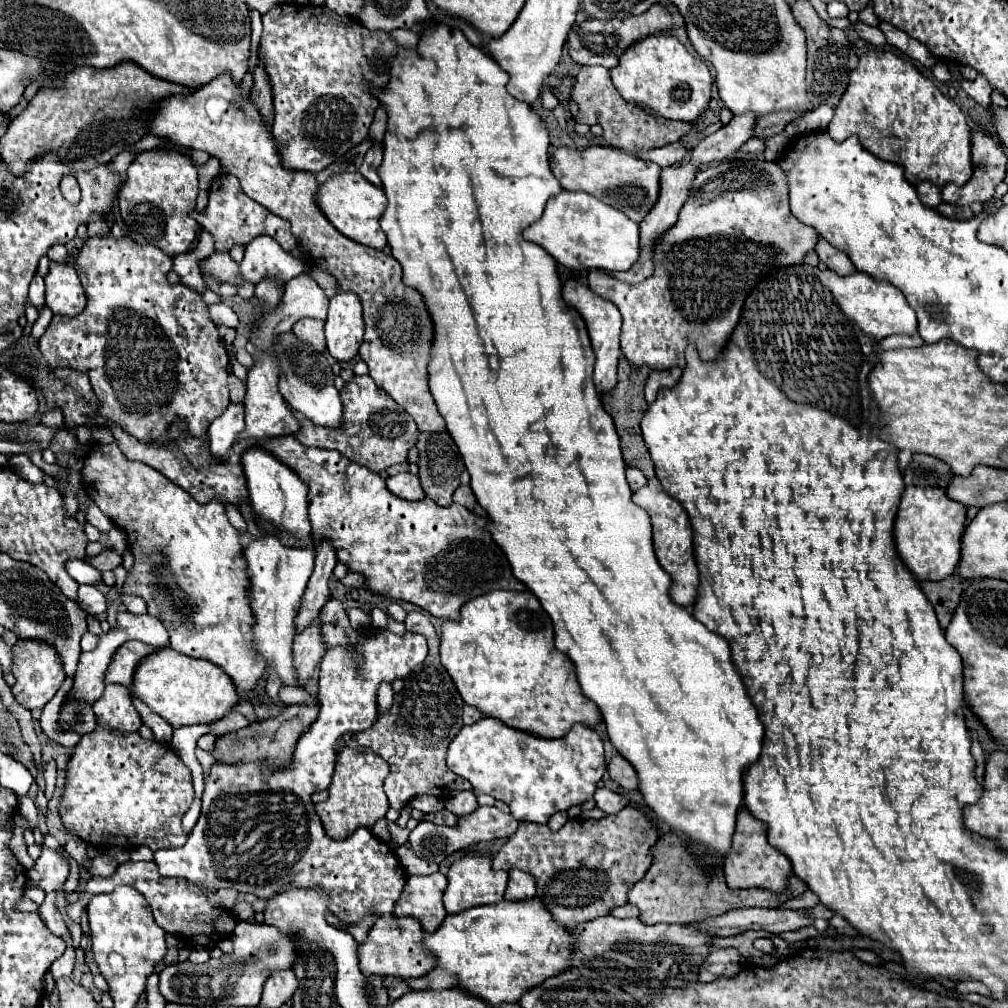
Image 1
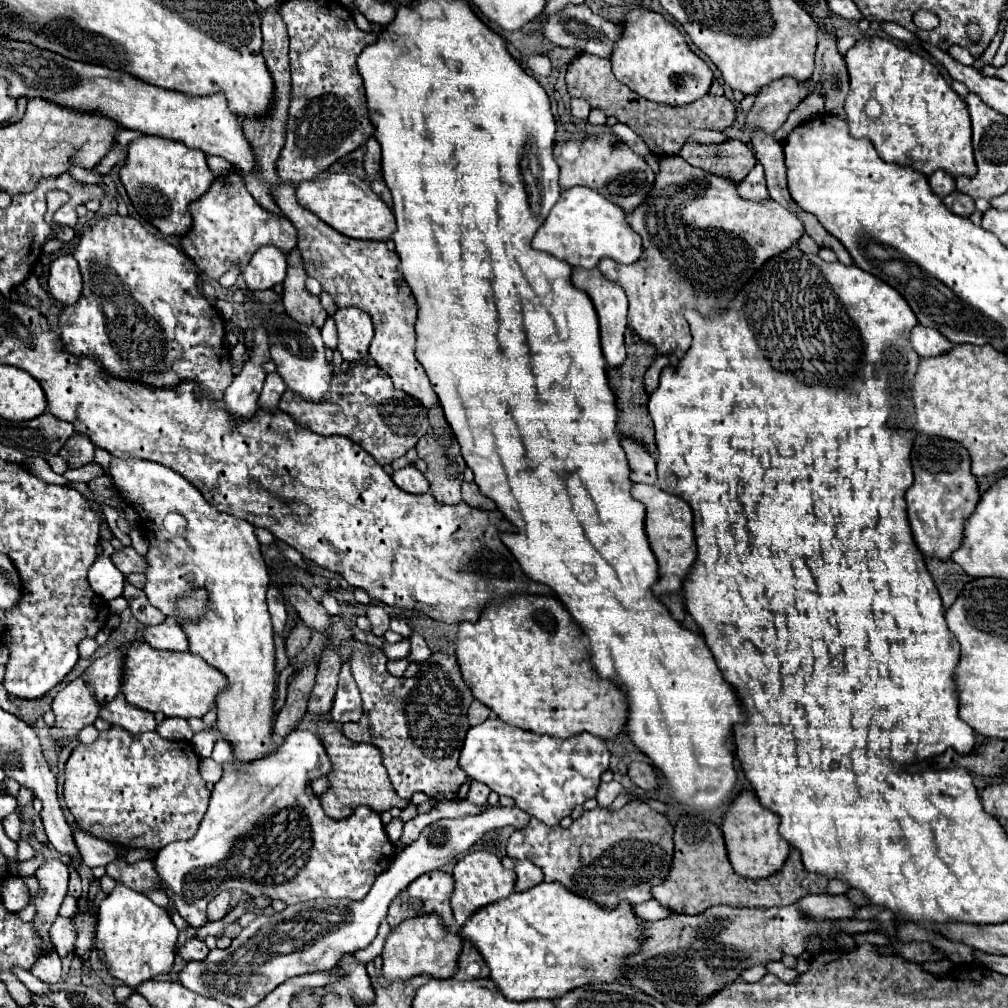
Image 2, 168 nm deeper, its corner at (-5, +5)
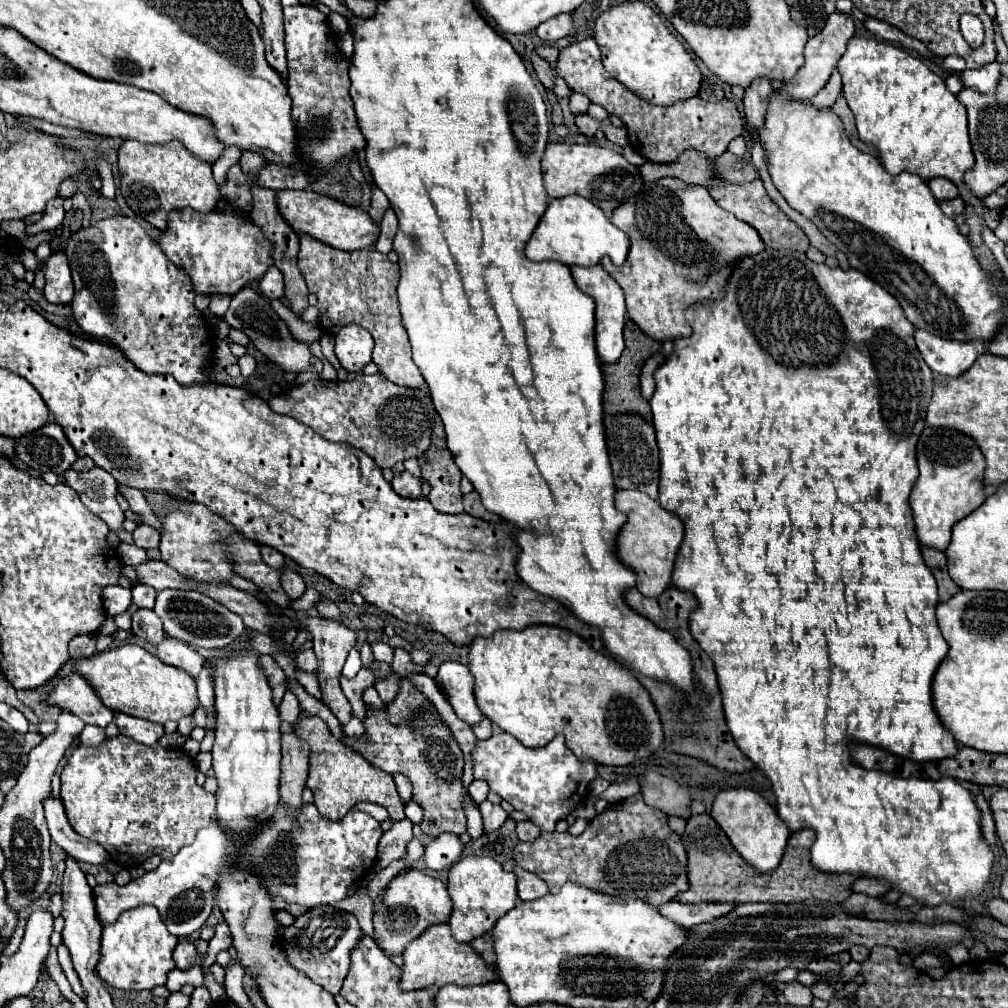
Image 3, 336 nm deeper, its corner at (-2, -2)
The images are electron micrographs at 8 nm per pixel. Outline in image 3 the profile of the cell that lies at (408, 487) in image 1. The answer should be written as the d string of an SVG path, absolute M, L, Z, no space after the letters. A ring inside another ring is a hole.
M403 471L403 473L397 473L391 481L393 485L393 491L401 497L411 497L411 499L419 499L421 497L421 481L415 479L411 473Z

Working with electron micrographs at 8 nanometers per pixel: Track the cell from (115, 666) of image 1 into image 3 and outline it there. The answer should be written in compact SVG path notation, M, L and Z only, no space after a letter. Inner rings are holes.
M77 673L61 679L55 689L45 697L45 703L65 709L81 717L81 721L89 725L107 727L113 721L113 711L101 703L93 687Z

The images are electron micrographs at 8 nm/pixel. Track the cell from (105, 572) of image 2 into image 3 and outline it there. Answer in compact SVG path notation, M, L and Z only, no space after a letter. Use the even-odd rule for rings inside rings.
M121 585L105 587L105 591L103 591L103 605L105 605L105 611L107 611L109 617L127 611L131 603L133 603L131 601L131 589L125 589Z

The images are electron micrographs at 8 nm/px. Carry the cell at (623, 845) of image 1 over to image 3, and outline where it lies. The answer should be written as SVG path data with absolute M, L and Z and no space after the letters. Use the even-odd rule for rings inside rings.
M633 795L633 797L627 797L619 803L615 803L615 807L613 805L607 807L603 813L595 815L589 821L587 829L579 837L553 831L553 833L541 833L541 837L533 843L519 843L515 847L513 859L523 869L539 875L549 885L551 893L559 893L559 889L567 881L571 881L571 883L577 883L577 885L583 885L583 887L589 887L589 889L595 889L601 893L609 893L609 895L623 893L625 897L641 897L649 905L659 907L663 903L673 901L677 893L689 889L685 847L683 847L679 835L669 829L667 815L659 809L649 807L643 801L643 795Z

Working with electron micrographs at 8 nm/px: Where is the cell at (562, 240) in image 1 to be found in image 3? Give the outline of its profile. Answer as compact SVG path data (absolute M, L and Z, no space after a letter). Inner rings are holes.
M577 195L553 199L525 245L525 255L531 261L559 261L569 267L591 267L605 255L609 255L615 265L623 265L629 253L629 237L617 229L599 207Z

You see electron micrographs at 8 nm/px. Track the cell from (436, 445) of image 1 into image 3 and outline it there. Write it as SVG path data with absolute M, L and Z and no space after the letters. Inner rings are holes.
M441 423L433 427L431 447L423 457L419 457L419 465L423 481L431 485L431 505L441 513L463 513L463 495L459 491L459 481L463 475L455 465L451 451L447 449L445 431Z

